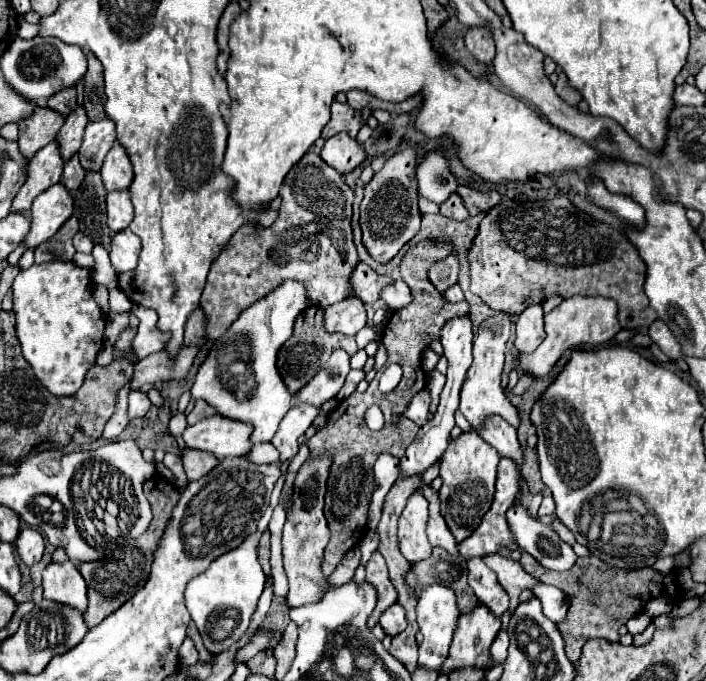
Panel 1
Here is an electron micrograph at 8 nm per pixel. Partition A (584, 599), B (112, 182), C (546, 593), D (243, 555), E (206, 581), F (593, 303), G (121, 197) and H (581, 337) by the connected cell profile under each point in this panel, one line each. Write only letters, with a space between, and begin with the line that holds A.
A
B
C
D E
F H
G

